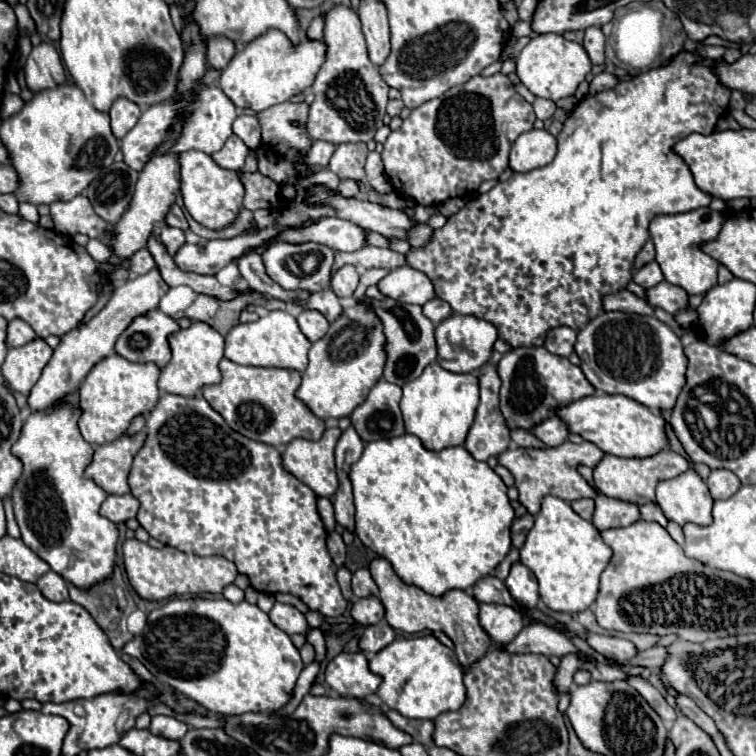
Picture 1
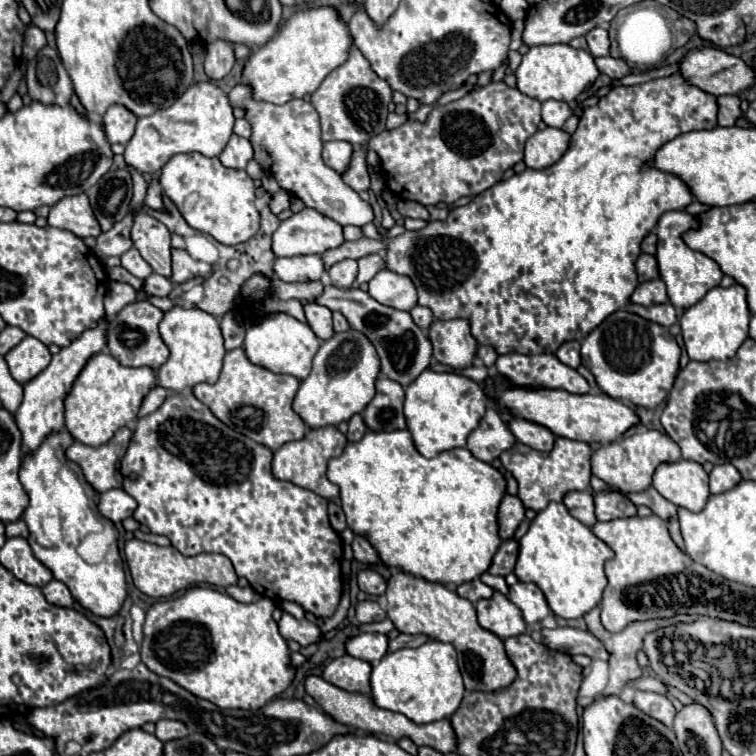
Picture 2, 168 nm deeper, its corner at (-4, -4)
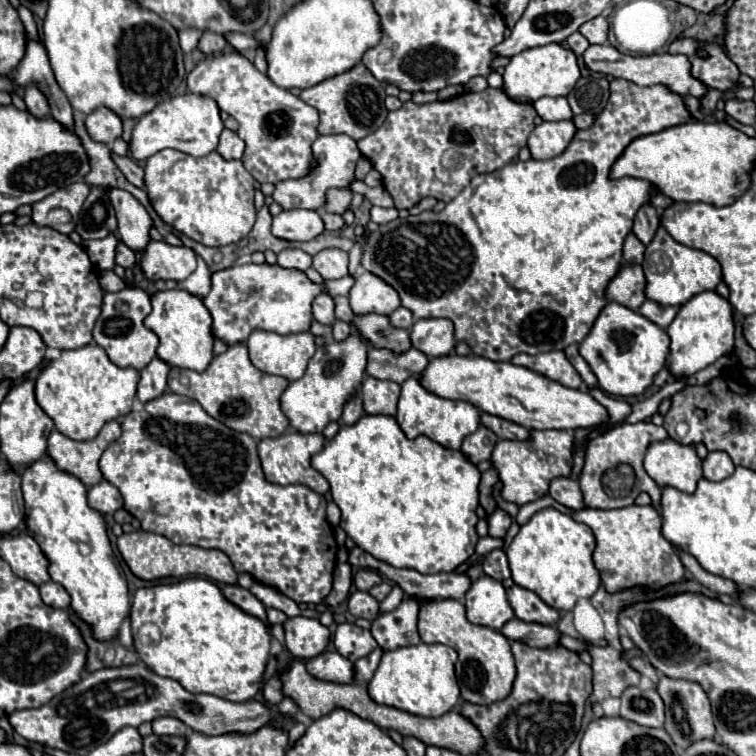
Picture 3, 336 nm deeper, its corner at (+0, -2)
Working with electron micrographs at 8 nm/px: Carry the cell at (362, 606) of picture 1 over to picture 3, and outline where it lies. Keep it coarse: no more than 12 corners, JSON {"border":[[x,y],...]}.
{"border":[[369,592],[349,596],[349,612],[355,618],[373,620],[379,602]]}

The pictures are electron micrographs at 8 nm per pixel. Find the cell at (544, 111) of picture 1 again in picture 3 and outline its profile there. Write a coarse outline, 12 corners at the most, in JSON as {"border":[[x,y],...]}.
{"border":[[539,98],[537,114],[547,122],[571,120],[567,98]]}

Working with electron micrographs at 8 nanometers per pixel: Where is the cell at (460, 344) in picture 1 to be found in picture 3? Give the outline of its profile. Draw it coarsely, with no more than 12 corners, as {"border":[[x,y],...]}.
{"border":[[417,320],[411,344],[427,358],[453,354],[453,322]]}

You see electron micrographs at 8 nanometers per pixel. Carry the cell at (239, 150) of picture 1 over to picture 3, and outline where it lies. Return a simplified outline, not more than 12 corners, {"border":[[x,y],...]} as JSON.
{"border":[[225,128],[217,152],[225,160],[241,160],[245,142]]}

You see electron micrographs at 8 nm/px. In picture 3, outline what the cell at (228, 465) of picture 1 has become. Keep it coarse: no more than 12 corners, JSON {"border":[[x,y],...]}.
{"border":[[165,392],[101,456],[143,530],[297,604],[331,592],[325,498]]}

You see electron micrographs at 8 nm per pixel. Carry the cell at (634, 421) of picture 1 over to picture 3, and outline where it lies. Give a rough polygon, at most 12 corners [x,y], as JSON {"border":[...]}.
{"border":[[481,356],[433,358],[421,384],[529,430],[609,422],[589,392]]}

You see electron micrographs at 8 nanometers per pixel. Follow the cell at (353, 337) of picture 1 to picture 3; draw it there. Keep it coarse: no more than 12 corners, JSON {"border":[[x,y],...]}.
{"border":[[327,342],[281,396],[297,432],[341,418],[367,368],[365,342]]}

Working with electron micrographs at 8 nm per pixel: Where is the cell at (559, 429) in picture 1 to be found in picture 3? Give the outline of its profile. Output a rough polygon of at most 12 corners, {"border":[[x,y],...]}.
{"border":[[491,414],[481,424],[505,440],[529,440],[529,430]]}

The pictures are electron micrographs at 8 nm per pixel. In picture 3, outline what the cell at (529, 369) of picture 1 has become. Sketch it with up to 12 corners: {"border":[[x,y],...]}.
{"border":[[563,352],[517,354],[513,364],[539,372],[567,388],[583,380]]}

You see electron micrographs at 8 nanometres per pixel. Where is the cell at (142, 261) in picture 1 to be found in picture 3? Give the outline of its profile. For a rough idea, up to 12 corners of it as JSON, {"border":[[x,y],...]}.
{"border":[[123,242],[117,246],[115,262],[123,268],[133,268],[137,256]]}

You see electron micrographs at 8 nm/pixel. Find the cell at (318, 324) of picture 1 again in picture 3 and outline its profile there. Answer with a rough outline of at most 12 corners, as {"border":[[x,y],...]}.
{"border":[[319,294],[313,300],[313,318],[319,324],[331,324],[333,298]]}

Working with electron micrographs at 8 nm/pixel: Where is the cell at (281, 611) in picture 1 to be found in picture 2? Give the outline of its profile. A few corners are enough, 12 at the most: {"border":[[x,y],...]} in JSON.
{"border":[[283,612],[279,632],[303,648],[323,638],[321,628],[309,620],[295,620]]}

